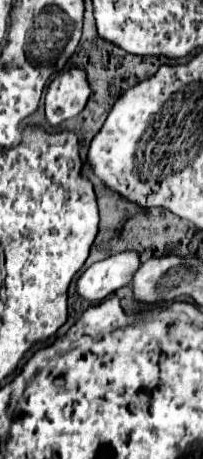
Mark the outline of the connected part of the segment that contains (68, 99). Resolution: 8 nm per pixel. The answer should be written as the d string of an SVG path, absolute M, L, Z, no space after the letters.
M70 66L60 72L48 86L46 94L46 118L52 126L62 124L66 118L78 116L90 96L90 84L86 72L78 66Z

